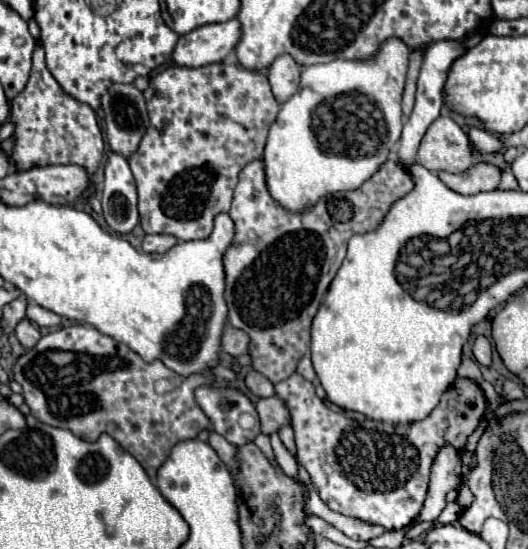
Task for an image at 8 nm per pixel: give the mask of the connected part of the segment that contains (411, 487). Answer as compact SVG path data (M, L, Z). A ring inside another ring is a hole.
M299 373L279 381L275 393L289 407L297 443L295 457L309 471L319 497L341 515L377 523L387 529L401 529L415 521L423 507L429 471L439 449L451 445L461 451L489 407L481 387L465 377L455 379L427 419L411 425L389 425L335 413L315 395L315 387Z

